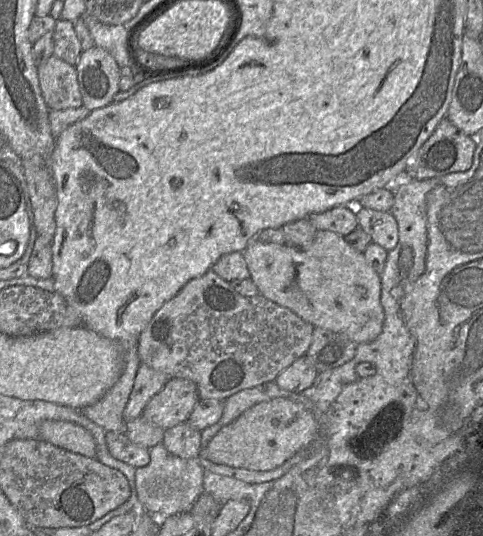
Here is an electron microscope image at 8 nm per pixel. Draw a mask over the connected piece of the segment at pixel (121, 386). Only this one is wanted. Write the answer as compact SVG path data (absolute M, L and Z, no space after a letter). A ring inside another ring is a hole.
M137 346L125 354L125 366L117 383L97 403L80 411L105 432L126 432L123 412L132 391L135 376L140 365Z

